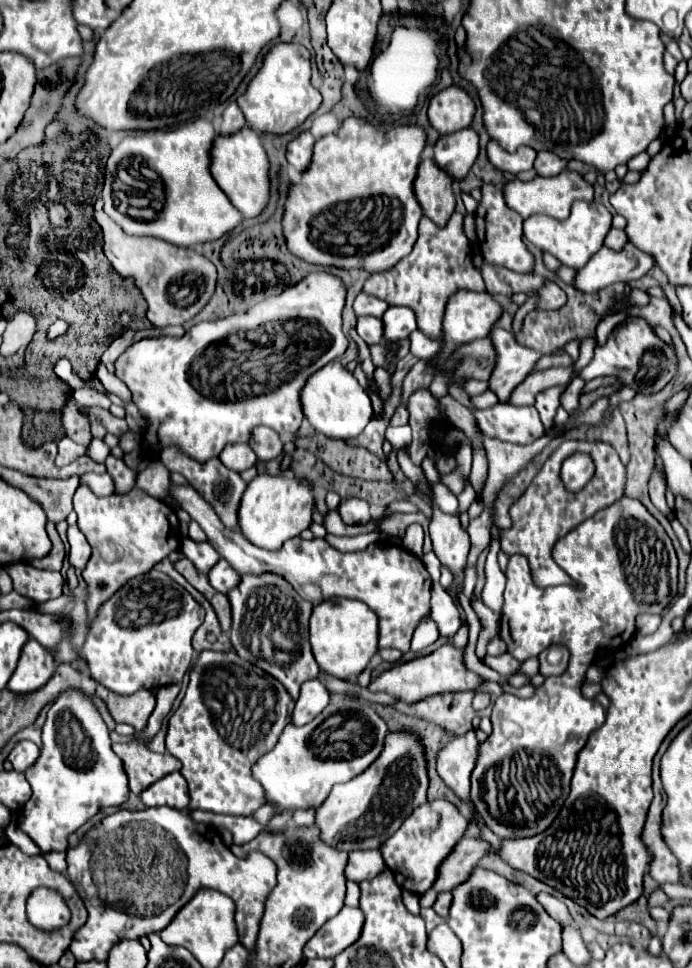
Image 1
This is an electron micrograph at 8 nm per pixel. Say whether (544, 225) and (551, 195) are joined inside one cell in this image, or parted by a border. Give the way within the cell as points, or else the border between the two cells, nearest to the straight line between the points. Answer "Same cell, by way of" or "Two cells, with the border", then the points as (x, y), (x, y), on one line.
Two cells, with the border (523, 219), (536, 214), (543, 214), (558, 220), (565, 220), (570, 216), (572, 206), (577, 201), (594, 202)

